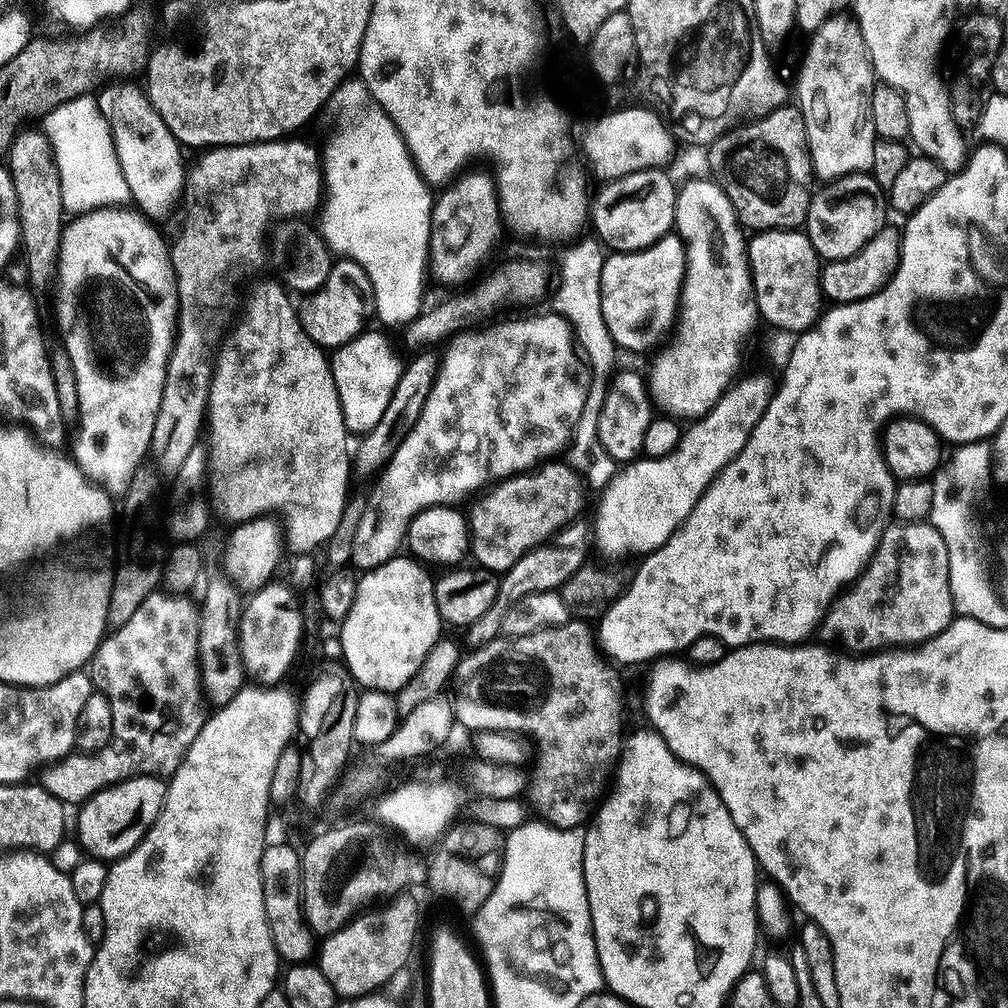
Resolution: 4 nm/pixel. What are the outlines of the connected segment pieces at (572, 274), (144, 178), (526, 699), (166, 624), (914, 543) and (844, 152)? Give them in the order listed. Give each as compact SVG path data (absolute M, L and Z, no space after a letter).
M577 239L571 246L565 247L568 249L565 250L564 257L560 260L560 286L557 290L555 287L554 295L551 297L551 300L553 299L551 311L557 316L564 317L571 324L574 339L586 357L587 367L588 364L592 367L592 376L590 372L590 383L588 384L588 397L584 403L580 420L576 423L574 439L567 449L566 456L586 481L589 489L603 490L608 487L608 483L618 471L617 461L611 460L606 454L606 450L598 438L598 418L602 406L606 402L608 383L611 382L618 368L616 365L618 349L612 340L610 330L606 330L606 322L602 318L600 279L602 278L602 266L606 259L606 252L599 239L584 239Z
M112 82L101 87L98 103L101 114L112 128L113 144L116 147L122 175L129 186L131 203L153 221L160 222L172 212L176 203L185 195L186 163L182 145L162 122L158 110L148 101L143 87L135 88L132 82Z
M569 618L565 624L562 626L554 626L553 628L543 628L538 630L534 634L526 634L525 636L513 636L511 638L497 638L491 640L489 644L484 644L481 648L473 648L461 659L460 663L456 665L456 674L454 677L454 685L456 684L456 696L454 695L454 720L457 725L460 724L467 730L475 730L478 732L485 732L486 730L494 730L495 732L511 732L513 734L519 734L521 737L529 738L532 736L532 740L536 743L536 765L533 766L532 772L530 768L530 775L526 780L526 797L528 796L527 803L530 805L532 803L532 808L537 812L539 819L545 824L552 825L553 828L580 828L581 825L585 823L593 815L594 809L597 807L598 801L605 795L606 785L610 780L610 773L615 769L619 759L620 753L622 751L622 735L620 736L620 731L624 728L624 696L620 693L620 676L615 672L617 669L613 667L611 663L602 655L601 649L598 647L597 637L594 635L593 629L592 632L587 623L579 618Z
M163 590L152 592L134 610L126 626L111 633L116 645L108 652L109 670L152 672L148 676L152 685L132 680L121 686L118 719L112 741L106 747L91 754L69 754L39 773L39 783L65 806L79 806L103 788L135 776L171 777L184 761L194 738L198 738L206 719L200 663L196 660L200 610L188 599L187 595L173 596Z
M892 522L884 529L882 538L860 577L845 588L824 613L818 636L821 641L832 646L839 645L841 649L852 654L875 654L881 650L922 645L930 638L942 634L942 630L946 630L946 626L950 626L953 619L949 555L945 543L942 542L942 535L929 522Z
M851 15L831 16L816 32L811 33L800 73L794 84L794 100L800 109L806 128L808 153L817 177L827 182L855 172L868 172L874 162L874 146L878 139L874 130L874 118L870 114L870 102L878 83L878 77L866 42L860 33L860 24Z

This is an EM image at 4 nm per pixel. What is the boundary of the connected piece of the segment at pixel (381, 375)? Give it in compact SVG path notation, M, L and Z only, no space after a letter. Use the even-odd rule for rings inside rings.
M360 334L331 353L330 363L334 374L334 386L338 386L338 398L342 406L342 418L349 433L363 434L378 426L378 418L390 403L390 394L398 386L398 378L404 372L404 364L392 344L384 336Z

